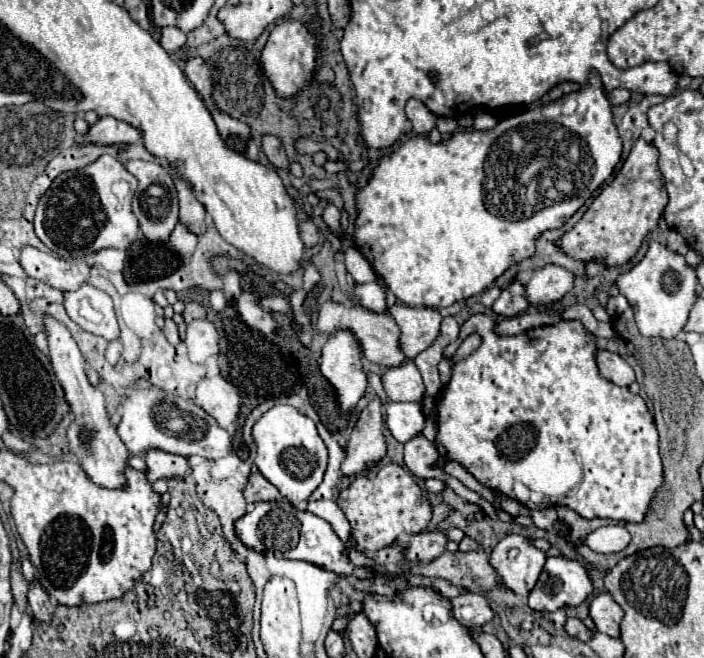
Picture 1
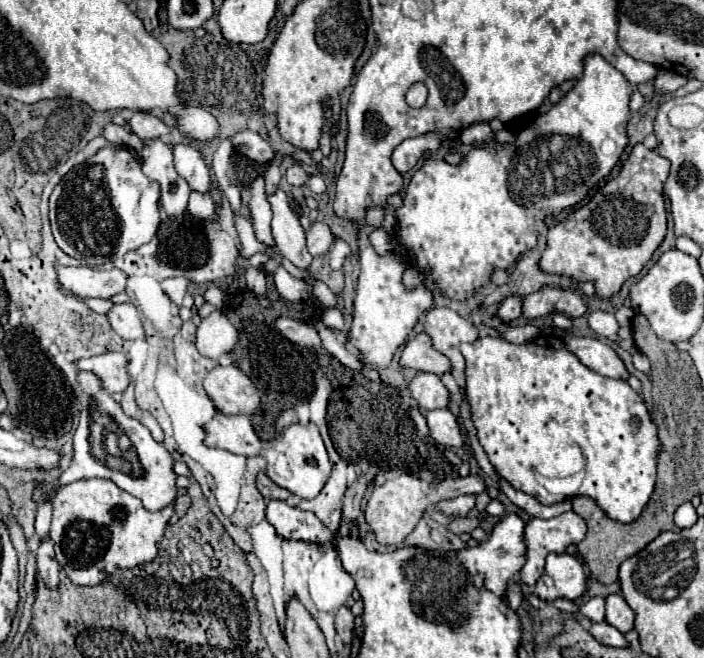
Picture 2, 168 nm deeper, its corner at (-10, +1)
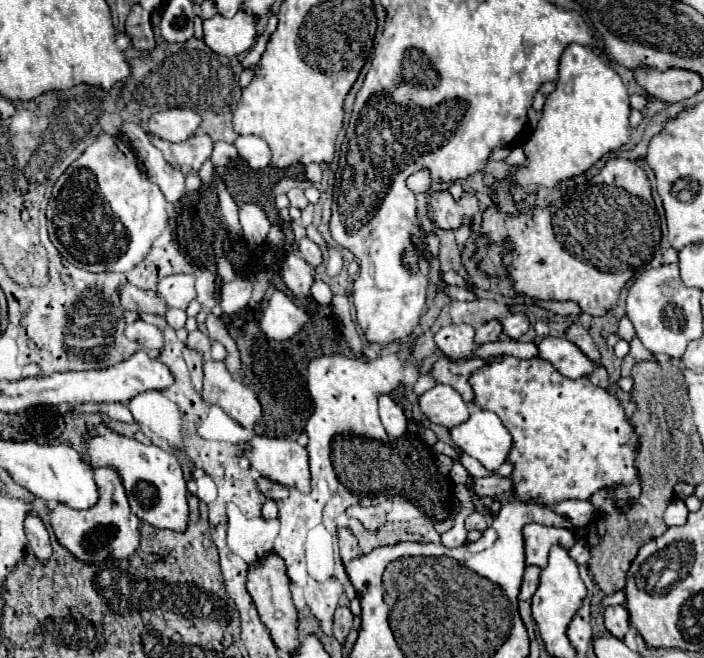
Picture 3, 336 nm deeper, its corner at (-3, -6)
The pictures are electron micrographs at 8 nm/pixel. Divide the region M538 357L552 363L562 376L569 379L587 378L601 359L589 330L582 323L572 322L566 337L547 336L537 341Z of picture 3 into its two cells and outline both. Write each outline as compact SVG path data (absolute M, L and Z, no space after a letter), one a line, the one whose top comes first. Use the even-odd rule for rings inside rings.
M572 322L566 329L565 338L572 341L572 343L578 346L592 361L599 364L599 359L601 359L600 352L598 352L598 348L595 347L595 342L593 342L589 335L589 330L583 327L582 323Z
M549 335L538 339L537 347L537 356L552 363L569 379L587 378L599 365L568 338Z

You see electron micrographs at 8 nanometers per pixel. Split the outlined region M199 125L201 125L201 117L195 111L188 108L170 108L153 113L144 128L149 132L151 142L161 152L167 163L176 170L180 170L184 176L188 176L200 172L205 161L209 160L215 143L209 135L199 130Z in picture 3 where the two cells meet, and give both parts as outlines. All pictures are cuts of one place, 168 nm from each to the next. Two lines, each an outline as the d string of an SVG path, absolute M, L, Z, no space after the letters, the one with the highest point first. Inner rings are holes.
M170 108L153 113L145 124L146 132L164 141L180 142L199 130L201 117L188 108Z
M200 130L180 142L164 141L151 134L149 138L167 163L176 170L180 170L184 176L200 172L205 161L209 160L215 143L209 135L203 134Z

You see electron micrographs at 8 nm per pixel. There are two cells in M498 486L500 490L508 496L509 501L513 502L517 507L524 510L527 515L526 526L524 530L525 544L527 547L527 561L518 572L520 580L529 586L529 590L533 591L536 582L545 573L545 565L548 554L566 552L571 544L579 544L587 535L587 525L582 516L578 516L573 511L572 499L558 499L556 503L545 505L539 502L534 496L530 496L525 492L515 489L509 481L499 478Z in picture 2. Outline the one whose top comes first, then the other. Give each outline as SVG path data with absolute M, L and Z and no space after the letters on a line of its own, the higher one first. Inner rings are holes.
M499 478L498 486L500 490L508 496L509 501L513 502L517 507L524 510L527 518L535 517L549 520L555 518L564 512L573 511L572 499L558 499L556 503L545 505L539 502L534 496L530 496L525 492L515 489L509 481Z
M574 511L564 512L555 518L544 520L542 518L530 517L526 520L524 530L525 544L527 547L526 557L527 561L518 572L520 580L529 586L529 590L533 591L536 582L545 573L545 565L548 554L566 552L568 546L571 544L579 544L587 535L587 525L582 516Z

